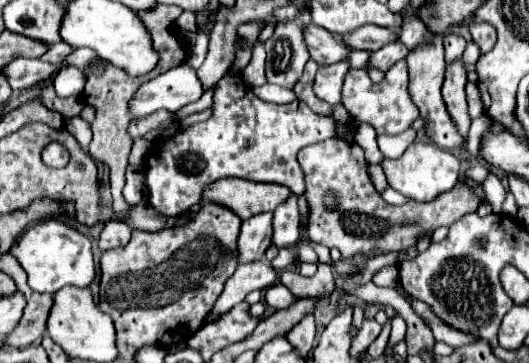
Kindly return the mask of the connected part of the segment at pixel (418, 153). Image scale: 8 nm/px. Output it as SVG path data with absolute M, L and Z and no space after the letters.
M414 142L406 148L406 152L396 158L396 160L384 160L382 162L388 186L392 186L394 190L398 190L400 194L418 200L418 202L430 202L434 200L434 196L438 196L440 192L452 190L454 184L458 182L458 170L460 170L460 162L456 158L456 154L448 152L448 150L440 150L438 146L426 144L426 142Z

